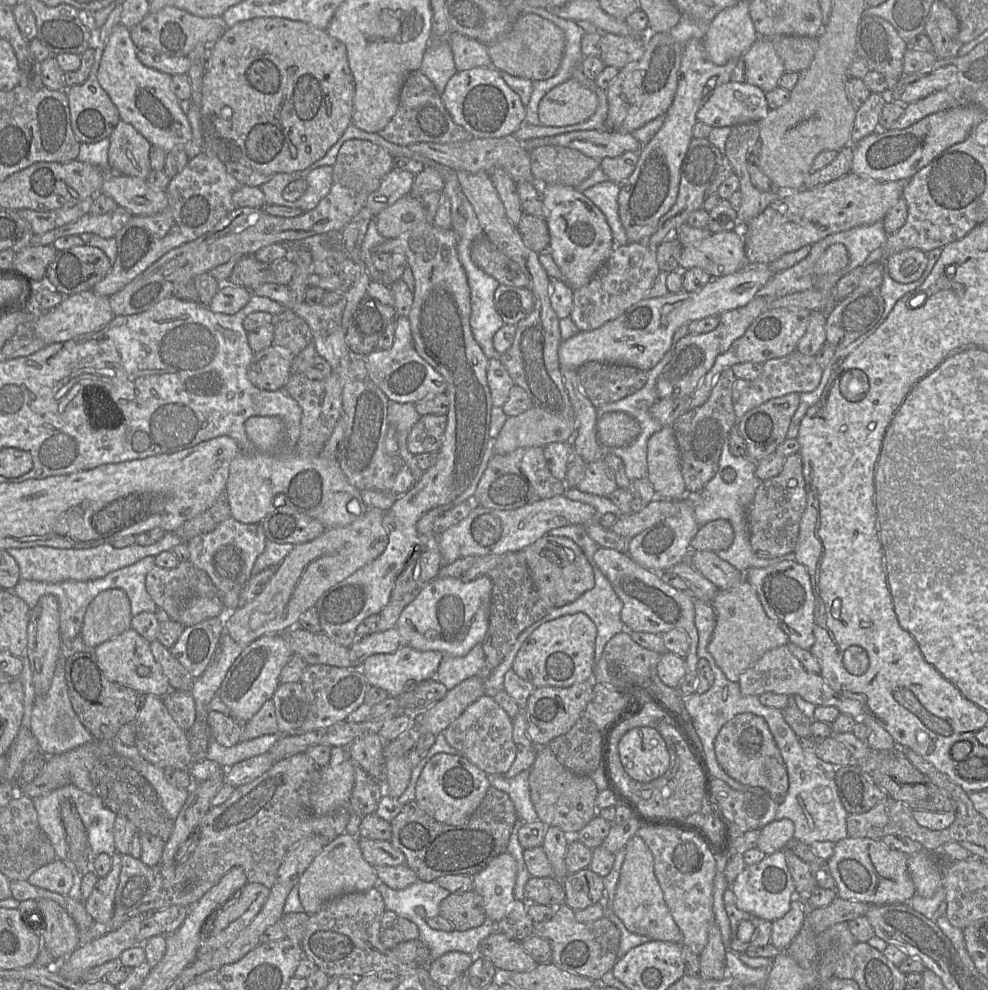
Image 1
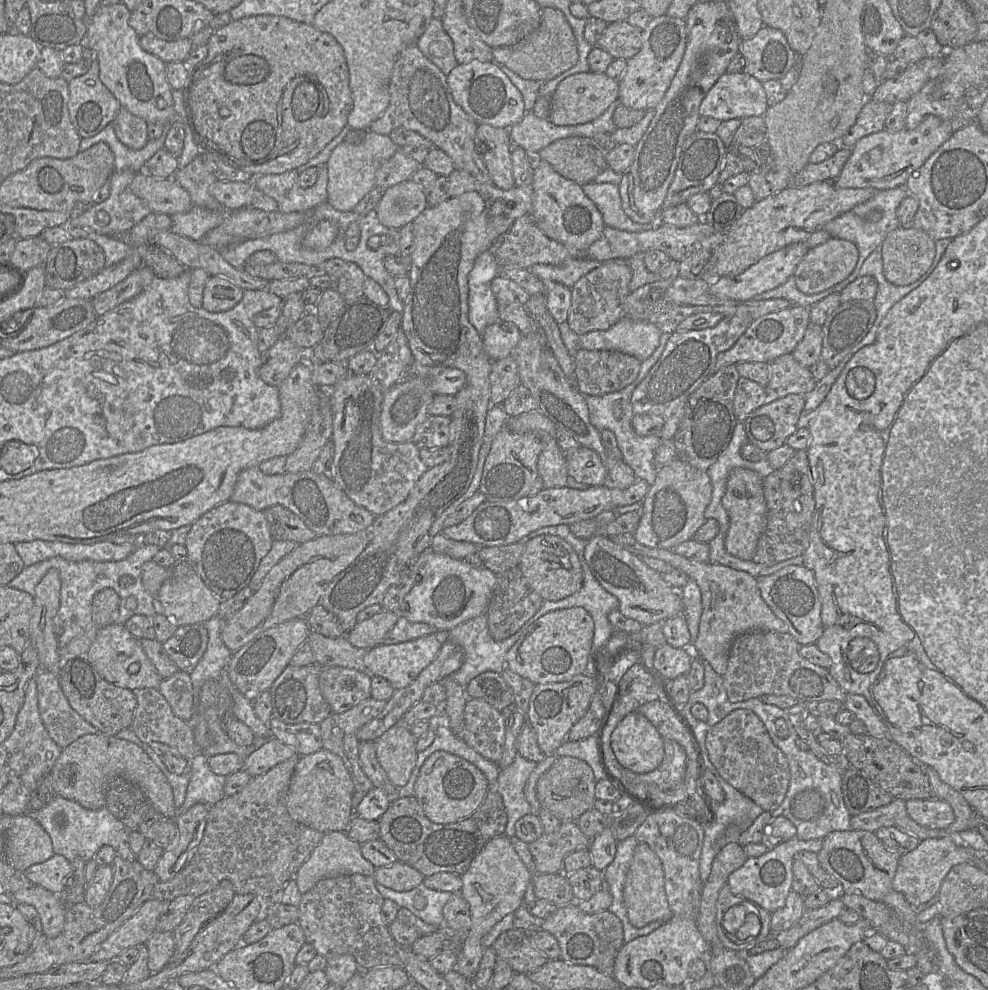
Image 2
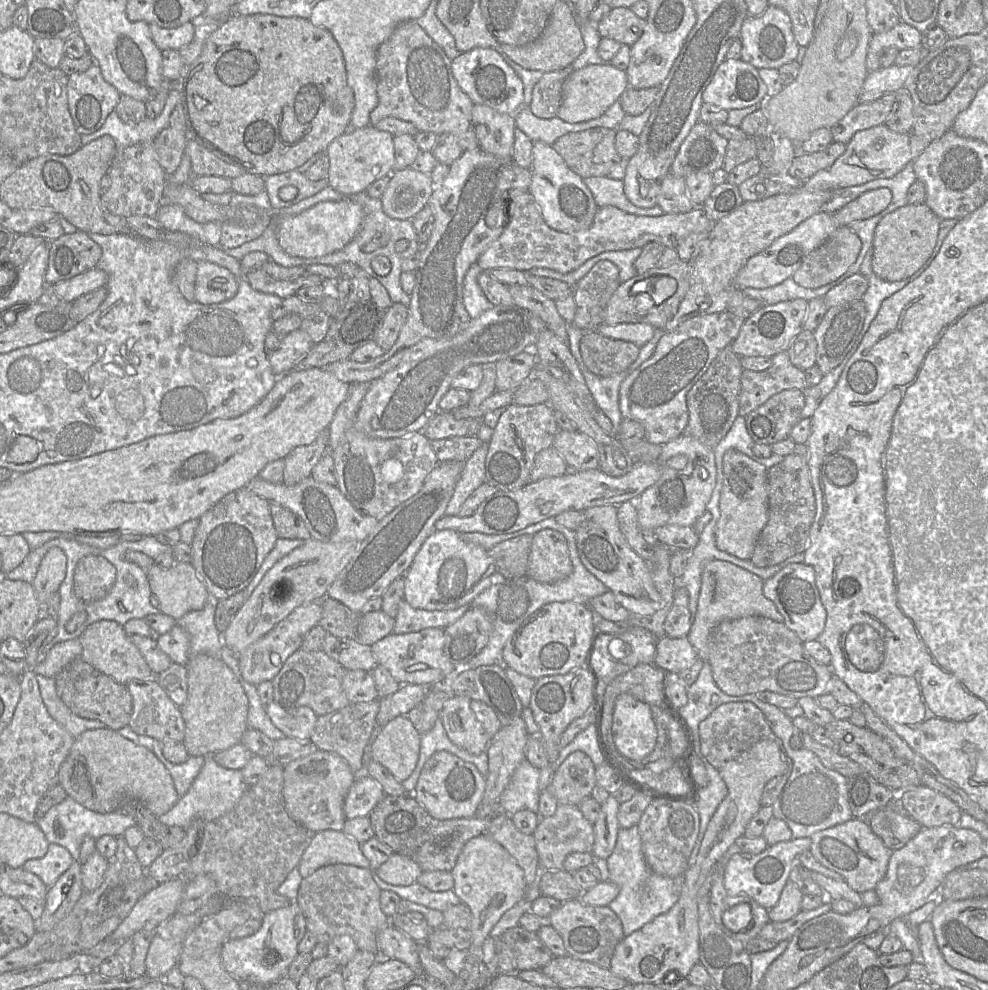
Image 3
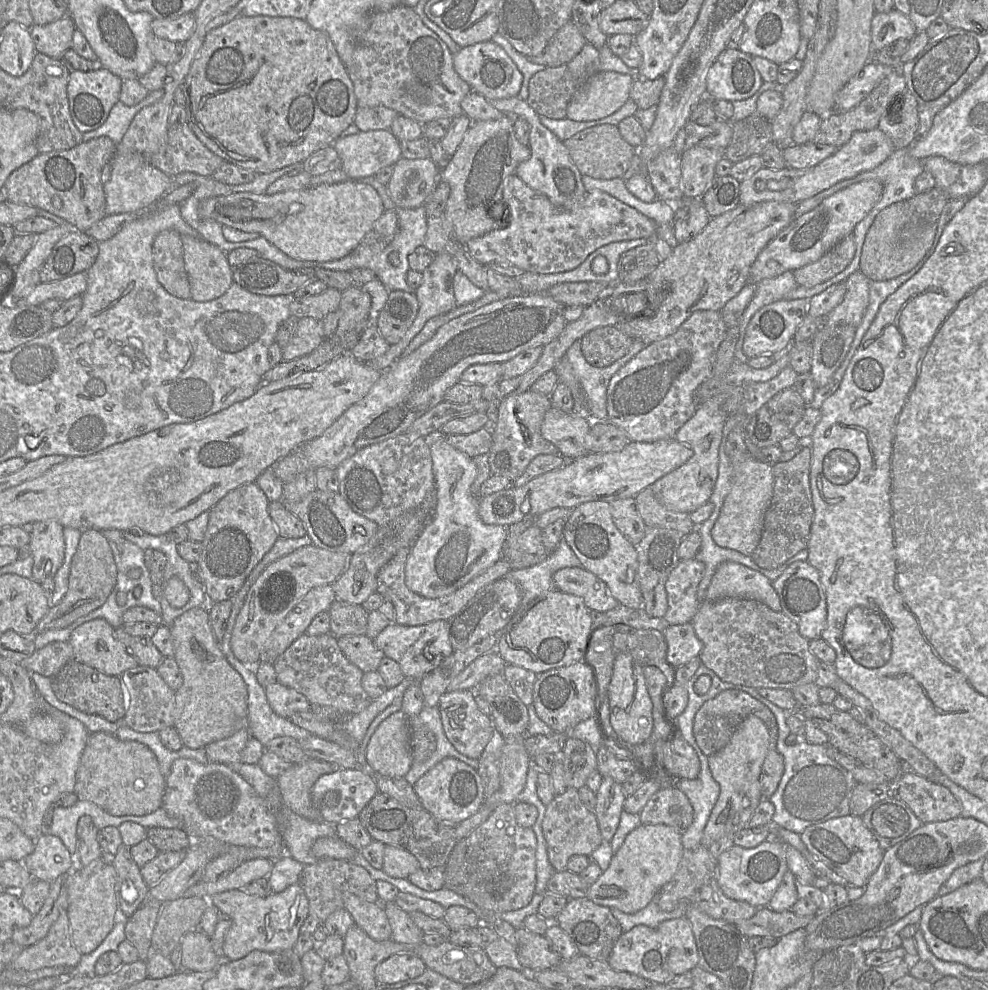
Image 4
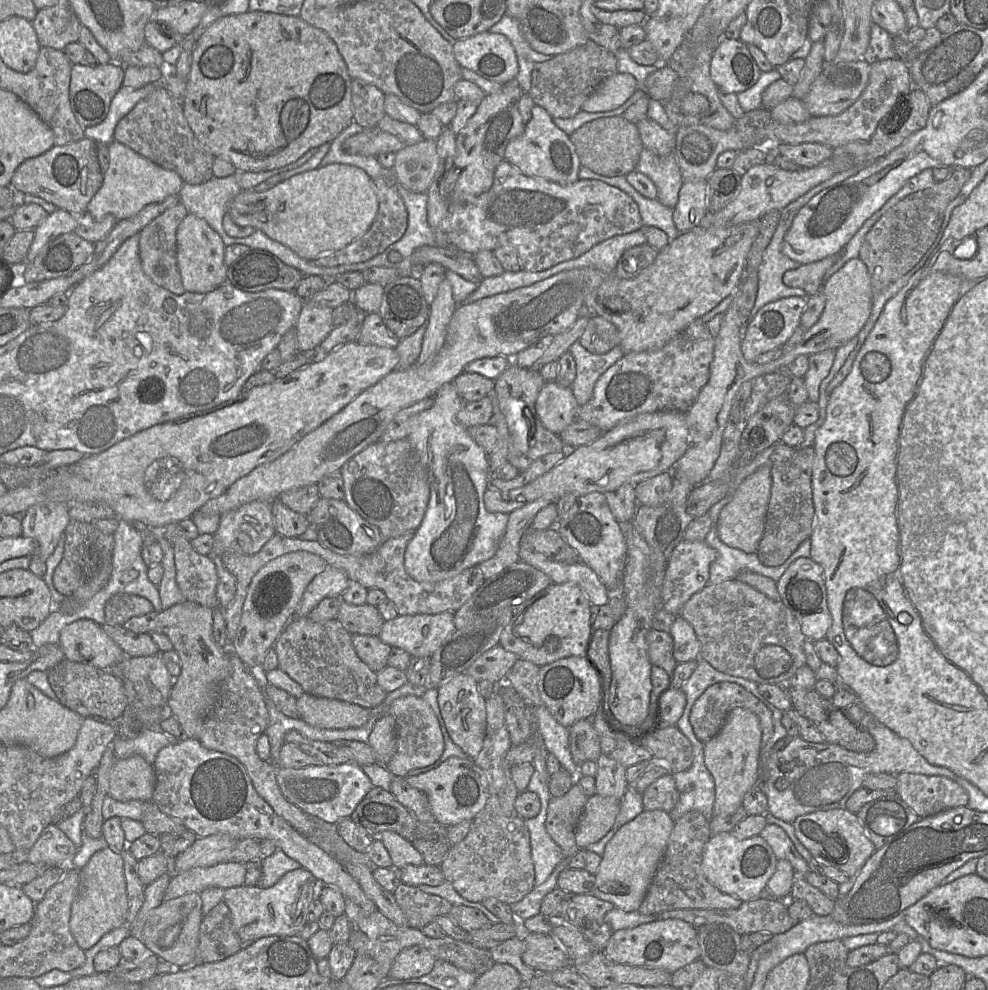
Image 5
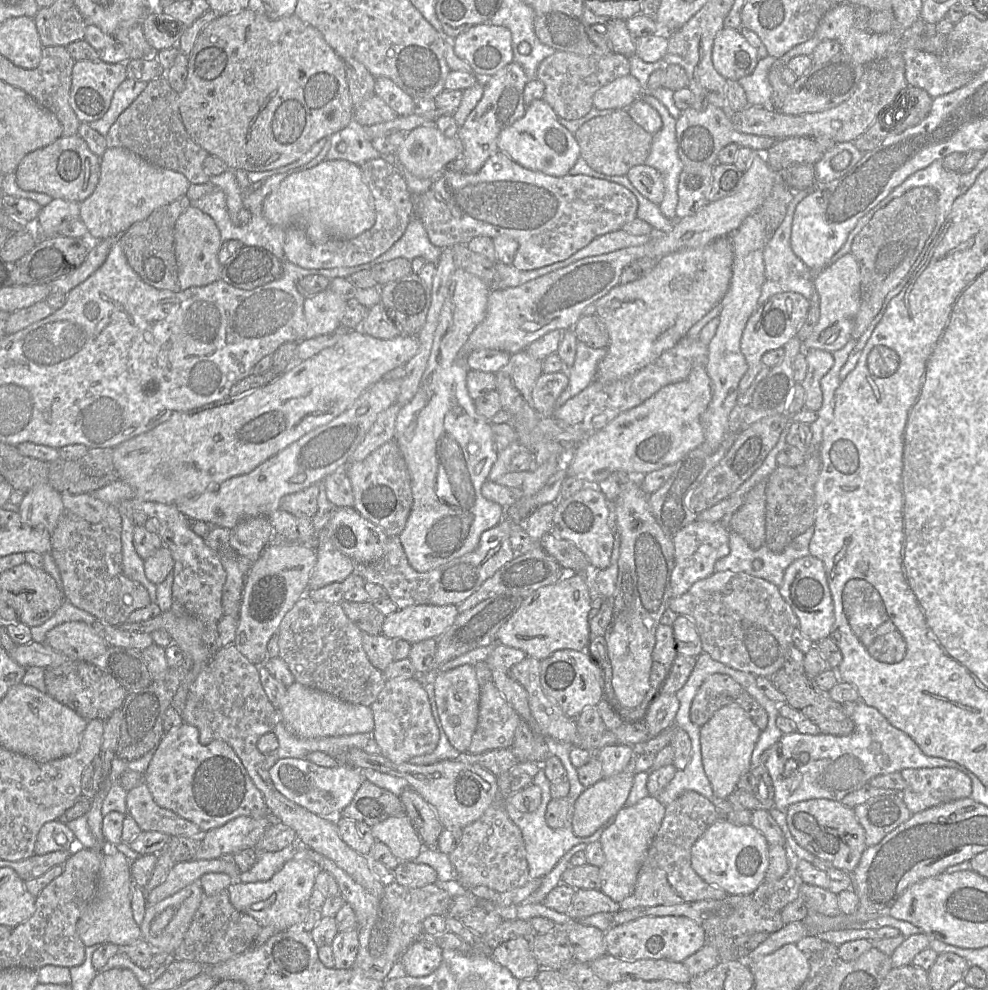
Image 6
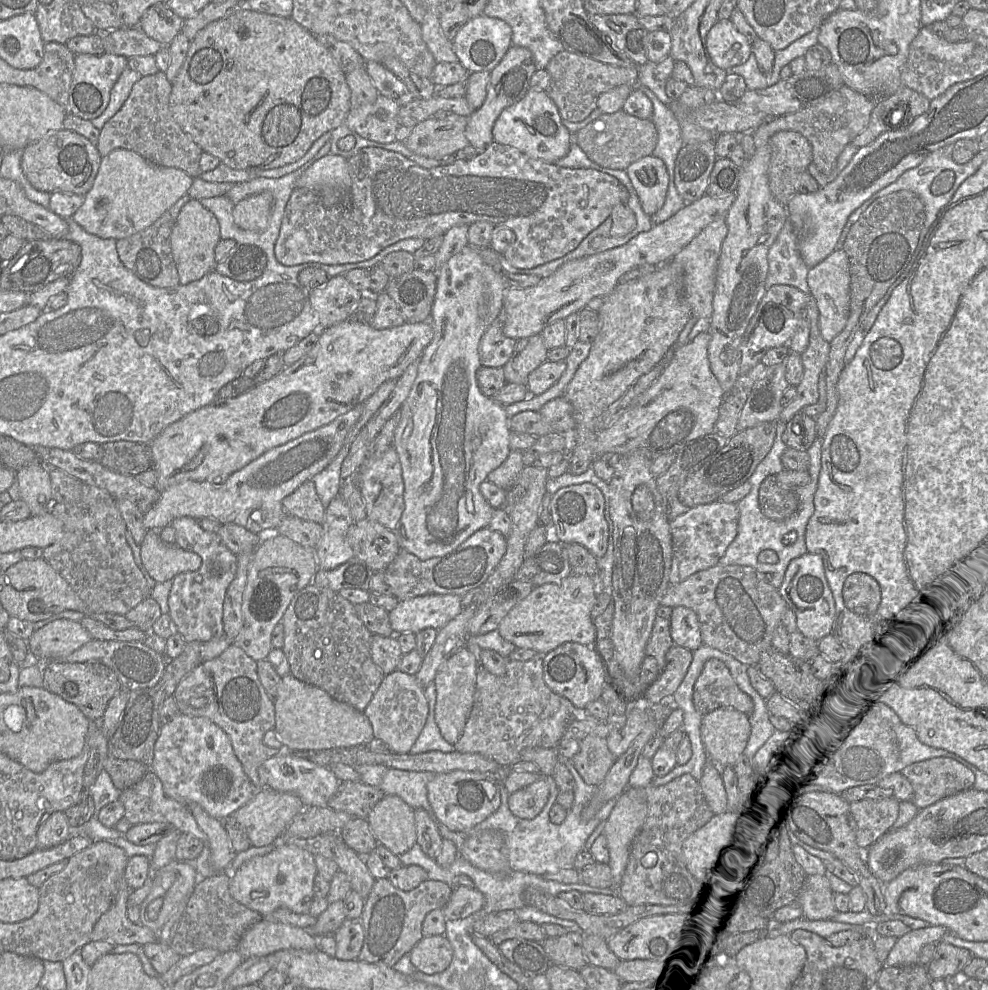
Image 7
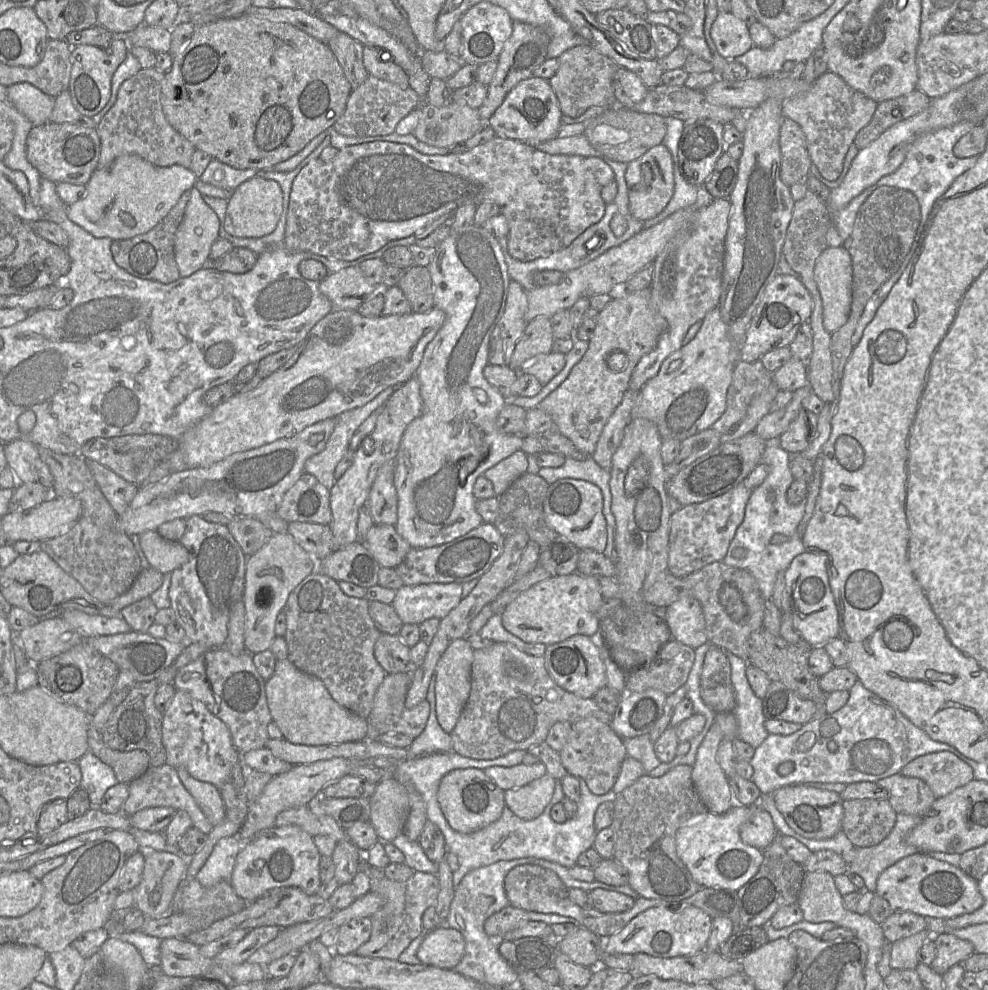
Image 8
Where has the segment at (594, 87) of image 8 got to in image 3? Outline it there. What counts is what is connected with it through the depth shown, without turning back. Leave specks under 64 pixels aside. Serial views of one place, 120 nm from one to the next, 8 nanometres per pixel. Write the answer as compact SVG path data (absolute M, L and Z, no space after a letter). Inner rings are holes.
M569 65L563 69L543 74L533 87L532 101L529 105L535 116L545 119L557 116L563 83L573 71Z

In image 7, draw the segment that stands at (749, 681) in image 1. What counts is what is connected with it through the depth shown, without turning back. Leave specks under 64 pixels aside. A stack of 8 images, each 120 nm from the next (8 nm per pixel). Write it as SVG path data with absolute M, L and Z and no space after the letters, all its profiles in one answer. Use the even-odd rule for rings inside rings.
M716 565L699 571L678 584L669 585L661 606L684 606L698 616L703 643L729 654L748 667L756 667L764 653L772 649L775 628L789 608L787 602L753 567Z

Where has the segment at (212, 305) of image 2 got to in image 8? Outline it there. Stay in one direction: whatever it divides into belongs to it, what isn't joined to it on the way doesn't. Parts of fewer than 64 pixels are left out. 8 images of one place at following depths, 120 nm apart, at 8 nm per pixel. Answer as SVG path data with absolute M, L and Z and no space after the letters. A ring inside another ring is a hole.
M192 188L174 237L175 260L181 277L203 268L213 242L219 238L219 226L217 214L205 203L199 190Z

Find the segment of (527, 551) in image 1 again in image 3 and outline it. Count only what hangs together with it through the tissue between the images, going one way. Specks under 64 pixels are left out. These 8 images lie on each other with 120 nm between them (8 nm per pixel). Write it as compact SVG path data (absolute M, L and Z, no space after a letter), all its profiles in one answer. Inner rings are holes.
M543 529L533 535L527 577L541 583L552 584L566 579L572 570L567 542L561 532Z

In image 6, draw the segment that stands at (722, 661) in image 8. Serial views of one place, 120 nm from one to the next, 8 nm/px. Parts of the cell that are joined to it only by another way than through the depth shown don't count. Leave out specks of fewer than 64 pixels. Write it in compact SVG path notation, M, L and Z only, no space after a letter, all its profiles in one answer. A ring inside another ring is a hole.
M720 673L711 674L698 689L690 707L690 719L702 727L715 712L730 704L744 709L760 731L766 729L765 709L731 676Z

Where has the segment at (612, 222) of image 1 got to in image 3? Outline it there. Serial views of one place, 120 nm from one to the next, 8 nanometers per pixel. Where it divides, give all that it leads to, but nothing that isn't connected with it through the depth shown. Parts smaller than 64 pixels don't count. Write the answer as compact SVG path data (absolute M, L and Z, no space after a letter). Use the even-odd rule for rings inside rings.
M607 176L588 177L583 179L589 188L598 207L614 206L624 212L633 215L658 217L664 211L658 206L641 208L633 205L624 192L623 180L612 179Z

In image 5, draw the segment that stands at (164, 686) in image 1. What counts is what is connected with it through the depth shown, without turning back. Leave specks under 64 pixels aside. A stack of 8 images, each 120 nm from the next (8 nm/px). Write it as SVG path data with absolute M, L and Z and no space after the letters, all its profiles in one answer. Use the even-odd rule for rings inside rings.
M79 619L66 625L60 632L58 645L65 659L103 670L116 667L126 658L102 626L90 619Z

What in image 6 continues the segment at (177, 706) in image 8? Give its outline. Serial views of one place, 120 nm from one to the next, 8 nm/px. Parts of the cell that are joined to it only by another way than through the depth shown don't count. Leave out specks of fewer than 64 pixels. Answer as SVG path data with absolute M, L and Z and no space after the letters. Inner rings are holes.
M182 723L163 734L144 773L144 782L158 806L193 822L202 832L220 827L239 816L269 816L263 795L254 785L234 750L222 740L213 740L202 745L199 742L199 730L187 723Z

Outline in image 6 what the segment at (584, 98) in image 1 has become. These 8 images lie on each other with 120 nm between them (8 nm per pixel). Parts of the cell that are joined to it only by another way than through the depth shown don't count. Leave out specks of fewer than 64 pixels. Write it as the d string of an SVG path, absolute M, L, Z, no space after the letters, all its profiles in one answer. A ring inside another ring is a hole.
M628 74L601 87L593 97L593 106L599 110L627 109L642 95L639 81Z

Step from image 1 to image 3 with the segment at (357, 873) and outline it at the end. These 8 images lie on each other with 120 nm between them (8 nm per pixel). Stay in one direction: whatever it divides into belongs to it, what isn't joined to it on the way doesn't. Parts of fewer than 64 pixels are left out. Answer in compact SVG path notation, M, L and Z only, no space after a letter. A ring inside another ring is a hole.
M342 831L316 832L301 856L299 873L302 878L306 878L320 867L330 864L346 864L370 869L370 863L360 847L360 843Z

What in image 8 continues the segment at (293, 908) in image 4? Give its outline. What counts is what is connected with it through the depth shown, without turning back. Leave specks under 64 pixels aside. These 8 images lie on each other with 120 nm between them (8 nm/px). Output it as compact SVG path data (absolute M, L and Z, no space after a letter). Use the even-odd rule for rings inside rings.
M297 825L274 826L244 841L231 876L234 892L248 903L254 902L275 888L297 887L307 895L317 894L321 855L314 837Z

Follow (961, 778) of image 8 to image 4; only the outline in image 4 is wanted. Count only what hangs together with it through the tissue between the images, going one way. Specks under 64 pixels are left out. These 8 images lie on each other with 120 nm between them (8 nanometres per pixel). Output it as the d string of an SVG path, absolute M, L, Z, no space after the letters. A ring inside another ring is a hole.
M910 770L892 782L895 795L923 822L946 821L961 816L961 803L945 786Z

